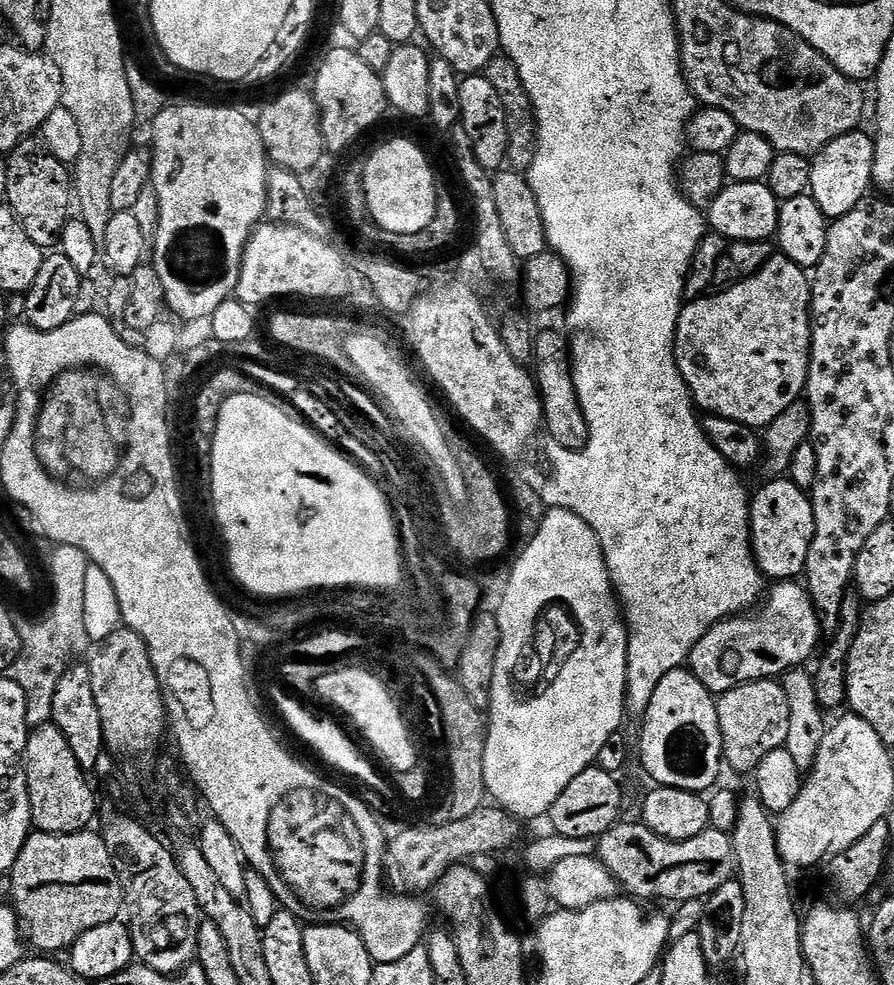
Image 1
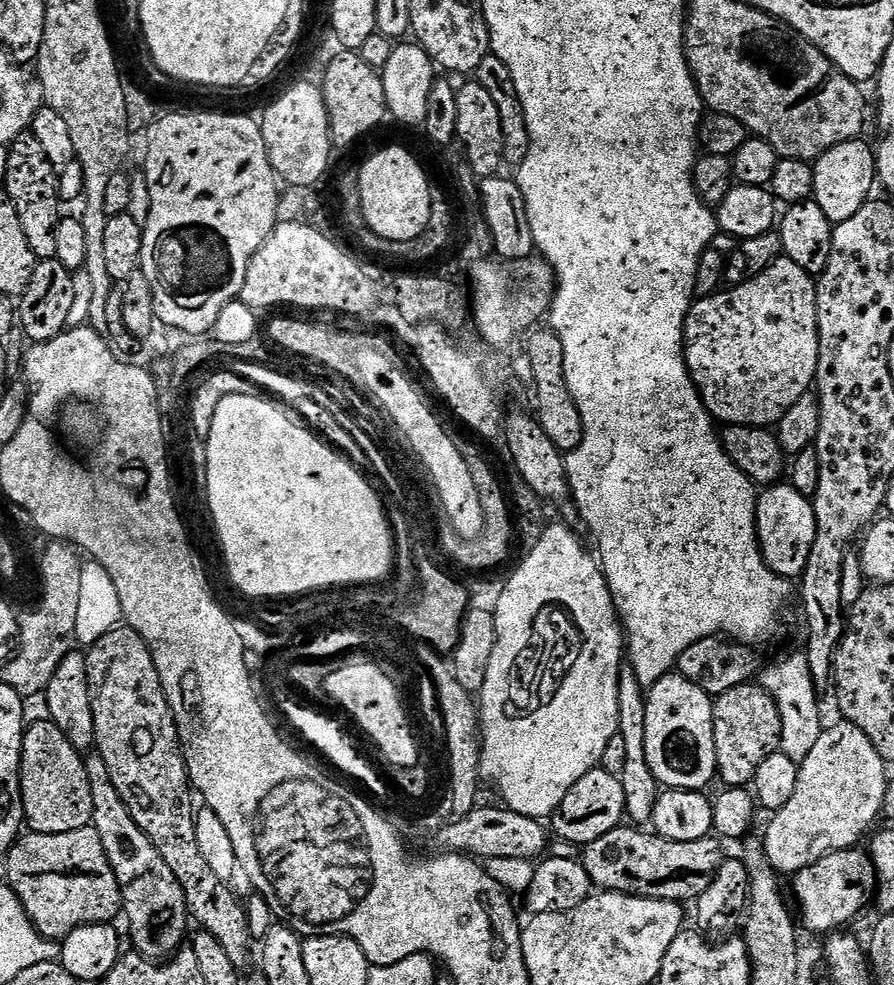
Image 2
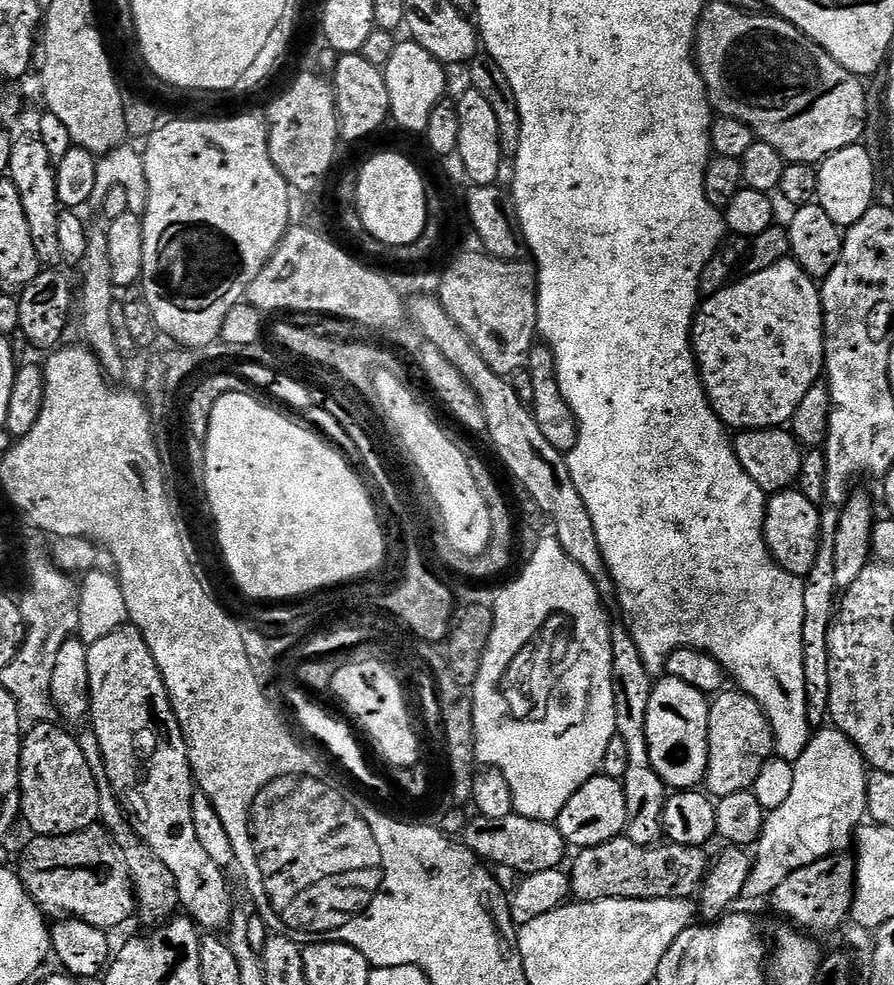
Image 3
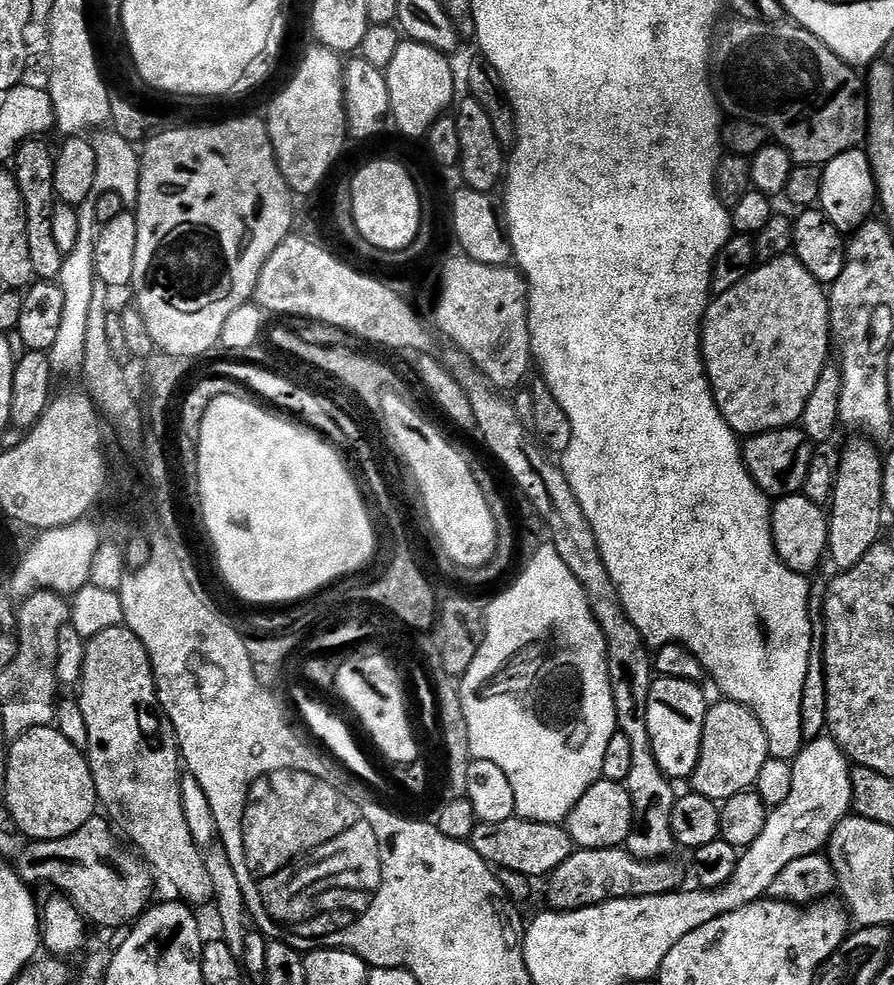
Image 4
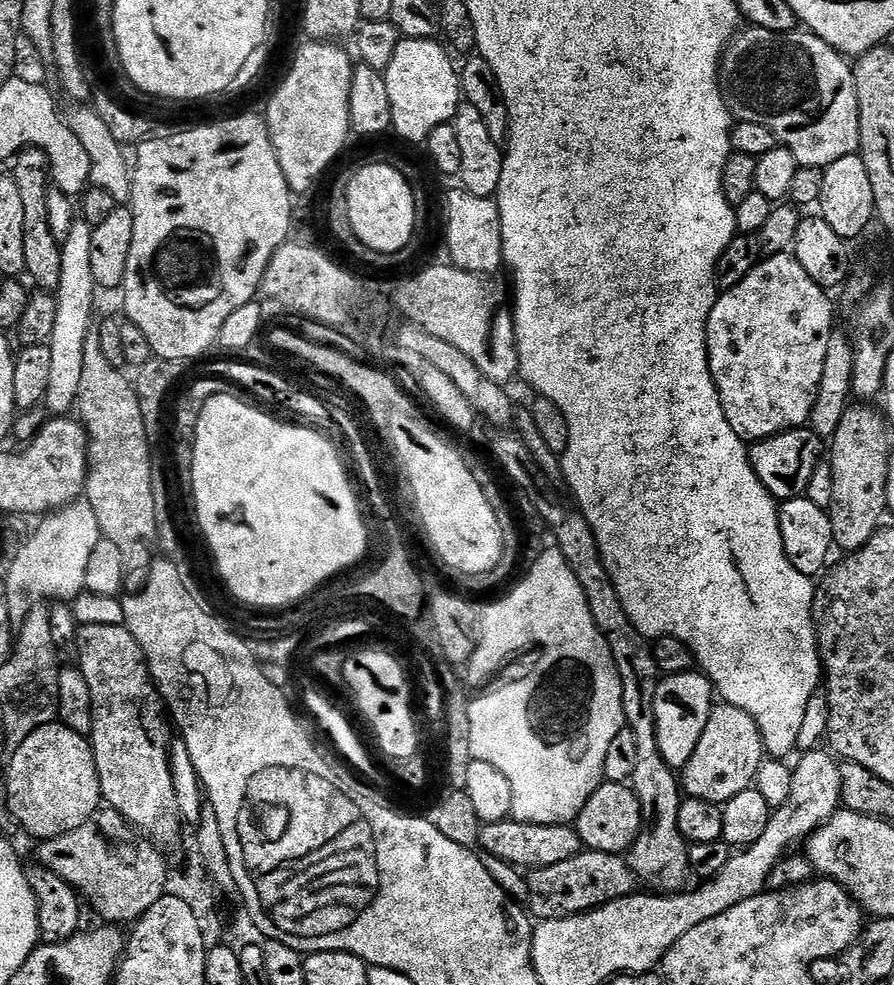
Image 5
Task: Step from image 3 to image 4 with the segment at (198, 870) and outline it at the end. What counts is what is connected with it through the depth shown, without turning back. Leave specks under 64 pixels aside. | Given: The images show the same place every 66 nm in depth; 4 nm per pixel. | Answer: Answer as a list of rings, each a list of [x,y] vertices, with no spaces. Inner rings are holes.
[[[127,626],[102,630],[102,634],[91,637],[91,639],[85,643],[85,666],[82,689],[83,688],[84,698],[81,698],[80,705],[84,711],[85,724],[89,728],[89,750],[86,755],[88,757],[88,764],[92,768],[92,777],[96,780],[96,794],[99,803],[103,805],[103,807],[105,804],[105,806],[116,815],[117,821],[115,820],[115,823],[117,825],[120,823],[121,826],[124,827],[125,833],[123,832],[123,835],[125,837],[128,835],[129,838],[133,840],[131,843],[139,849],[143,859],[147,861],[159,875],[161,872],[161,874],[185,896],[181,897],[183,897],[189,905],[197,906],[196,904],[204,904],[207,900],[209,903],[209,901],[215,897],[216,891],[210,880],[210,874],[206,870],[206,862],[204,861],[205,853],[194,842],[194,838],[190,834],[190,826],[186,826],[186,814],[182,806],[182,782],[184,781],[184,776],[182,775],[180,743],[176,737],[174,726],[170,722],[167,712],[164,711],[164,705],[160,703],[160,691],[156,689],[156,673],[152,671],[152,663],[148,657],[146,646]]]

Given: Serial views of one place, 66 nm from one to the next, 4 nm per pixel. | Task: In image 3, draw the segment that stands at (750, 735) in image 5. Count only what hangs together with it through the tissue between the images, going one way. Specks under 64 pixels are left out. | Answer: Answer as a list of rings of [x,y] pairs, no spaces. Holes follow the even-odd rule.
[[[721,691],[708,705],[708,769],[704,784],[716,798],[749,791],[758,770],[774,754],[772,726],[762,706],[745,692],[728,691]]]

